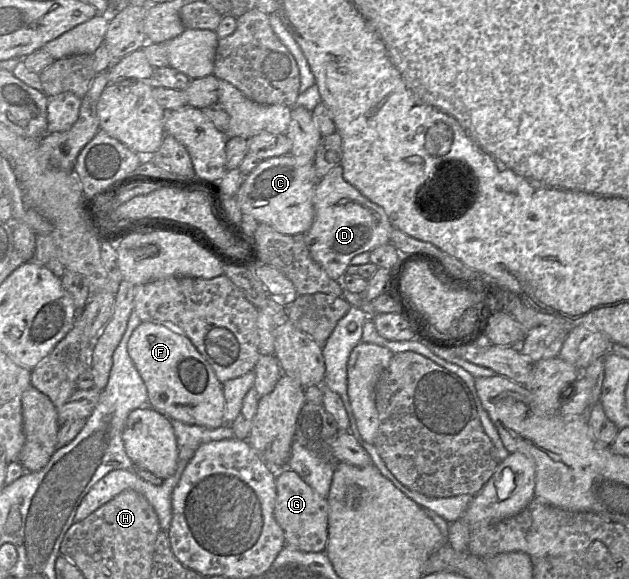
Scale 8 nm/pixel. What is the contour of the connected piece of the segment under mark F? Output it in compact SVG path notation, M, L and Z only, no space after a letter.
M141 322L127 343L128 354L143 379L148 405L171 420L210 429L224 425L222 383L191 341L177 328Z

